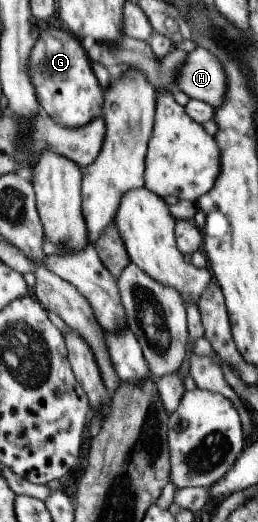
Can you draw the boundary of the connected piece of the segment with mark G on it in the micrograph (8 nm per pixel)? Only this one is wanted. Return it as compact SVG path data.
M46 28L36 32L36 39L28 56L29 74L40 109L57 124L77 128L101 116L103 90L97 83L88 56L77 38L61 28Z

